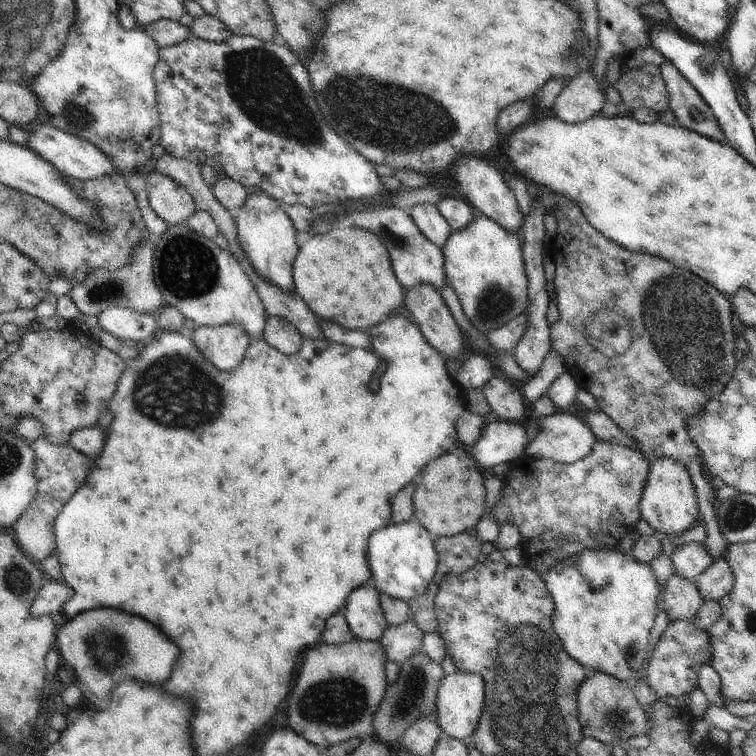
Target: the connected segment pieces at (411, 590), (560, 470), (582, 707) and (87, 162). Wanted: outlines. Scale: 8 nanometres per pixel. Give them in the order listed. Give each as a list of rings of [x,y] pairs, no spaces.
[[[412,518],[406,524],[382,528],[370,536],[368,562],[372,574],[370,583],[374,584],[380,593],[408,603],[409,600],[424,594],[430,586],[439,563],[439,556],[434,538],[417,518]]]
[[[598,439],[584,458],[573,463],[557,463],[551,458],[535,459],[524,454],[507,465],[508,471],[502,479],[503,491],[491,513],[499,527],[514,524],[520,530],[522,538],[518,546],[525,553],[523,565],[542,577],[558,561],[581,550],[615,548],[641,519],[639,504],[647,481],[649,462],[637,448]]]
[[[589,672],[578,689],[577,705],[583,736],[595,738],[611,748],[625,746],[627,740],[640,734],[650,734],[646,707],[637,701],[634,684],[607,672]]]
[[[50,123],[32,124],[26,128],[26,131],[29,133],[25,147],[52,163],[64,176],[73,176],[85,181],[103,174],[118,173],[112,166],[111,160],[100,149],[96,149],[91,142],[53,127]]]

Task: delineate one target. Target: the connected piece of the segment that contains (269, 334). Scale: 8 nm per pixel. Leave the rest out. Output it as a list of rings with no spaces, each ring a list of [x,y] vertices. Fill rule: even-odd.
[[[272,316],[267,318],[262,338],[285,355],[298,352],[302,341],[300,331],[288,319]]]

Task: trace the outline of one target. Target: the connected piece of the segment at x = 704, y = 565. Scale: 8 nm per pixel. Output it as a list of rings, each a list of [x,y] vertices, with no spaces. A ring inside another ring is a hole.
[[[695,541],[678,545],[670,558],[674,562],[674,573],[694,580],[715,561],[704,542]]]

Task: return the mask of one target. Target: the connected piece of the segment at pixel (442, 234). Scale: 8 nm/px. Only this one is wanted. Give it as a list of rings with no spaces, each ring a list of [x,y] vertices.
[[[415,204],[411,207],[409,215],[420,232],[442,249],[452,234],[452,230],[448,221],[439,213],[436,204]]]

